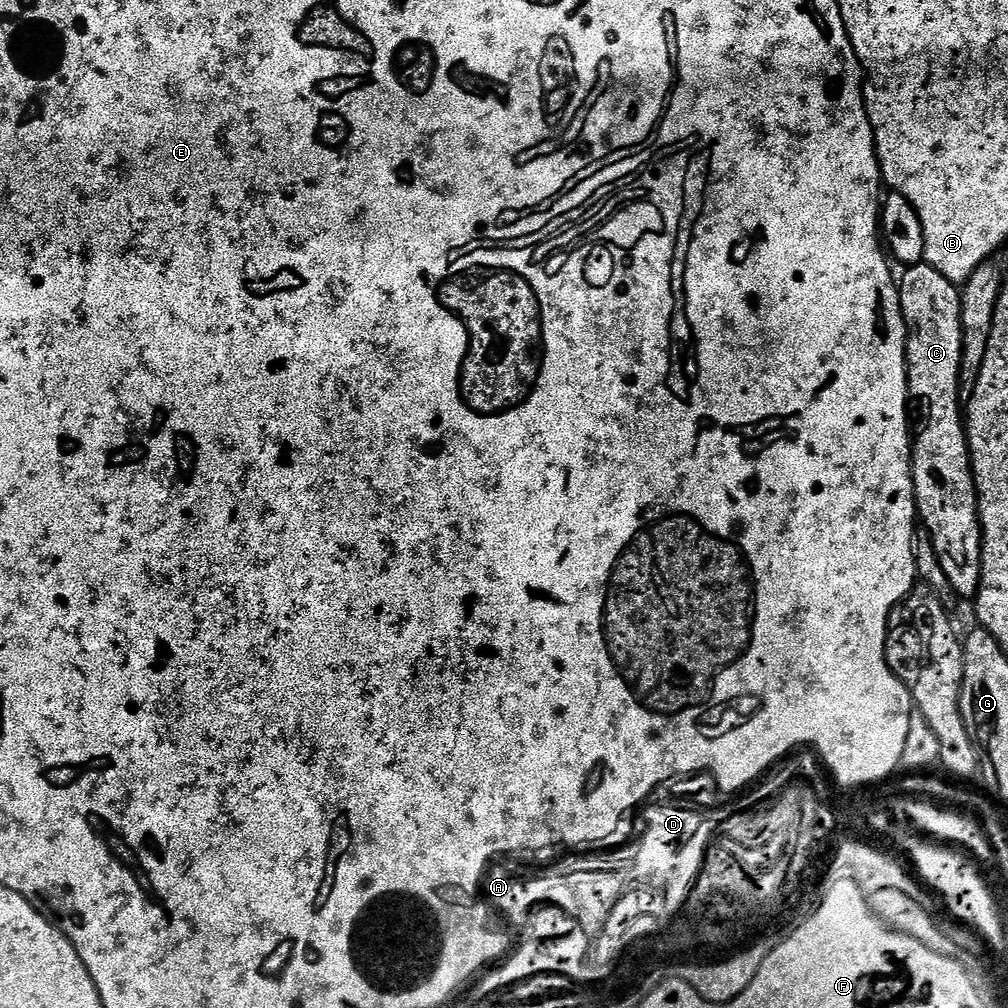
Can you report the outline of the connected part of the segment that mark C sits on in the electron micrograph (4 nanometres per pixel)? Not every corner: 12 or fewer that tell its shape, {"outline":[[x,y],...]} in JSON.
{"outline":[[899,277],[916,510],[955,595],[984,537],[960,398],[961,289]]}

